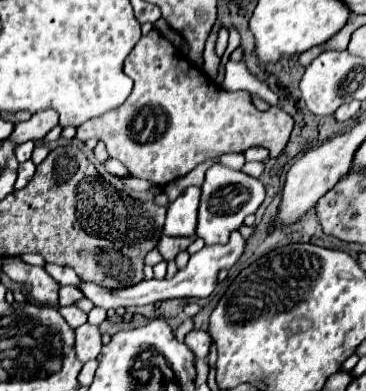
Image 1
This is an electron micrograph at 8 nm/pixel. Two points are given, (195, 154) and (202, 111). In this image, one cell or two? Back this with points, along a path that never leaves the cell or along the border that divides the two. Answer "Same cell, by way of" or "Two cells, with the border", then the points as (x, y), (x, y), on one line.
Same cell, by way of (202, 135)

